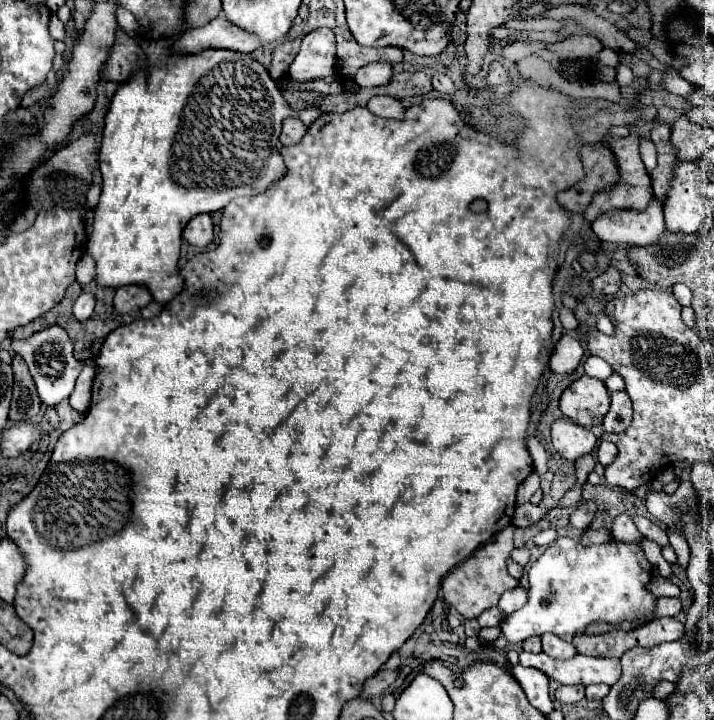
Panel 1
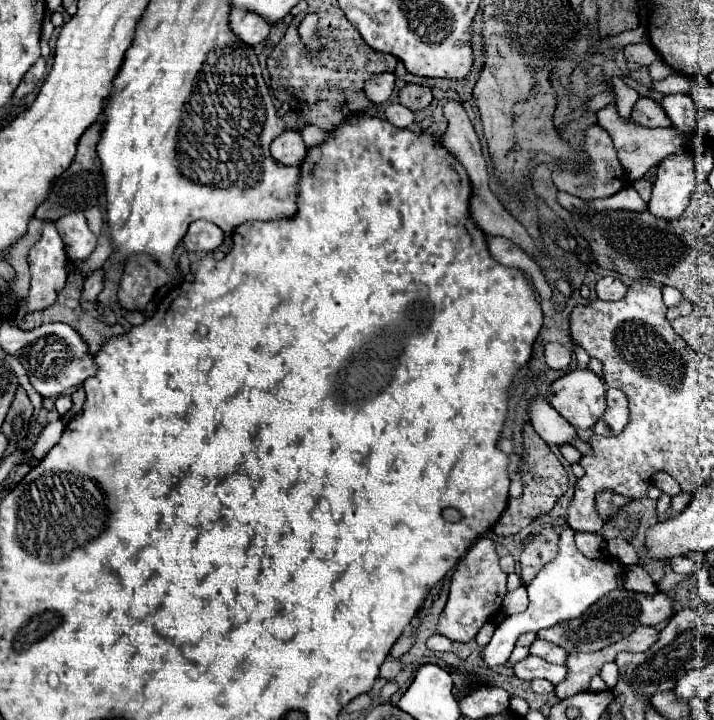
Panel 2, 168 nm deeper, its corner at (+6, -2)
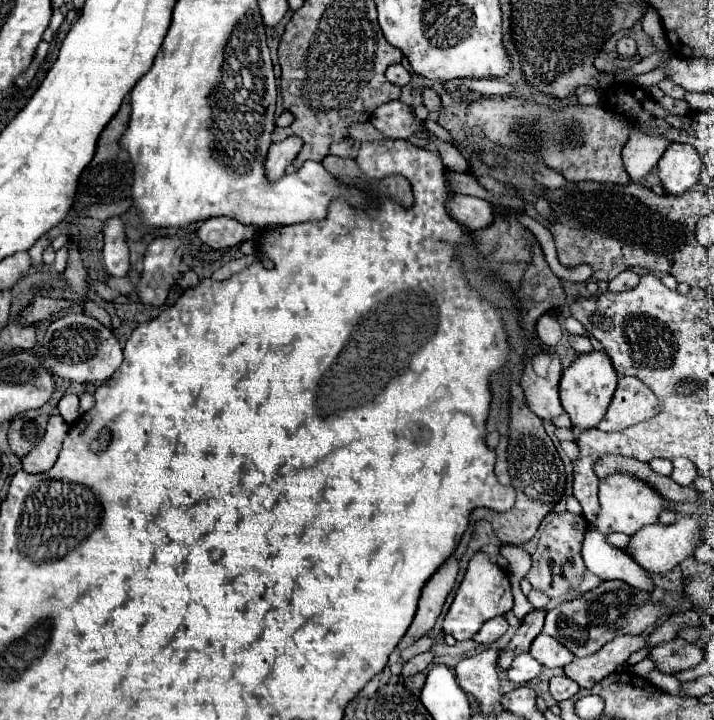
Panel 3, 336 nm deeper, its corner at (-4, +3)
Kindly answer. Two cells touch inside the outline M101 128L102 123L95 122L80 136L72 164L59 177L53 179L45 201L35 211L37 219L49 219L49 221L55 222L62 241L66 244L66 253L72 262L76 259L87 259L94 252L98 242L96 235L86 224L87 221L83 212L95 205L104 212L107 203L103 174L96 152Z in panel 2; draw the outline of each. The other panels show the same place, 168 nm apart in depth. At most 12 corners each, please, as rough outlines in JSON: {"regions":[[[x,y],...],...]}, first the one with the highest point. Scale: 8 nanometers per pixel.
{"regions":[[[102,123],[80,136],[72,164],[51,182],[37,219],[95,205],[105,185],[96,152]],[[83,212],[55,221],[72,262],[87,259],[98,238]]]}

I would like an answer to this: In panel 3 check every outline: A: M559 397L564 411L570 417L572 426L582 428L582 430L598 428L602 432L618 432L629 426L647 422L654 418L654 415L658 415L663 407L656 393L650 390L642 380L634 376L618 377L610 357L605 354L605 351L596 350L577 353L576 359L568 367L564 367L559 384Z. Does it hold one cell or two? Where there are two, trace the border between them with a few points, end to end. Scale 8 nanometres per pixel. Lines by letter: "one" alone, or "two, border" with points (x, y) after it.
A: two, border (619, 377), (603, 418), (596, 427)

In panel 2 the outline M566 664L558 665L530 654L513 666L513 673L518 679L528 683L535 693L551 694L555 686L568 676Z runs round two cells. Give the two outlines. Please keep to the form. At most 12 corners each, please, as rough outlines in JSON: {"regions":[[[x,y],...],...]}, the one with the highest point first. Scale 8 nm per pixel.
{"regions":[[[530,654],[513,666],[527,683],[545,679],[556,686],[568,676],[558,665]],[[545,679],[528,683],[535,693],[551,694],[555,686]]]}

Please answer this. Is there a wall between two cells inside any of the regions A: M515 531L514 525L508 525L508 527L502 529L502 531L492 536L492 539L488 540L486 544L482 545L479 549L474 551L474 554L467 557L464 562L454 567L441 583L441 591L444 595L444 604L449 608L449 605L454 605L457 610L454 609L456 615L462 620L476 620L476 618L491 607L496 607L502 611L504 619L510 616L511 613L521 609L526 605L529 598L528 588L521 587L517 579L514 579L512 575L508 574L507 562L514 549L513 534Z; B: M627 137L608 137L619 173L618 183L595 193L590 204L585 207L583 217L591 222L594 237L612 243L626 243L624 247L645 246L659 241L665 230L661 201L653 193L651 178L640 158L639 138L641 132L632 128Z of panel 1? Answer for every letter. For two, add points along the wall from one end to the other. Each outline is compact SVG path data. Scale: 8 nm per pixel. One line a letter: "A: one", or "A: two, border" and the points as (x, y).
A: two, border (518, 585), (506, 590), (498, 599), (498, 604)
B: two, border (654, 195), (642, 210), (634, 208), (609, 209), (602, 211), (591, 222)

